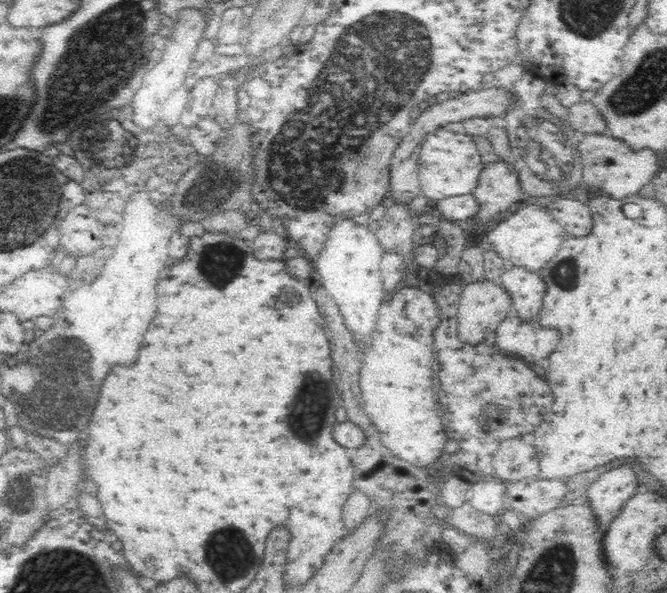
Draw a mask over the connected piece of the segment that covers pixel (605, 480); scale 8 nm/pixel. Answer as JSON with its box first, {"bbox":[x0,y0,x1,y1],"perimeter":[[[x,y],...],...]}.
{"bbox":[588,466,638,526],"perimeter":[[[618,466],[614,470],[604,472],[588,490],[588,500],[598,514],[600,526],[616,518],[618,510],[624,506],[628,498],[632,498],[634,490],[638,488],[638,476],[632,466]]]}

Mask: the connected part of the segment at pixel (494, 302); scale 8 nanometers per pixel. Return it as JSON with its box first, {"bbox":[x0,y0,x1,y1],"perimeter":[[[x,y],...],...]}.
{"bbox":[458,278,512,344],"perimeter":[[[483,278],[463,286],[464,290],[459,293],[458,302],[458,336],[466,344],[476,344],[480,340],[486,340],[494,330],[498,329],[500,321],[504,320],[512,312],[512,297],[499,283],[499,281]]]}

